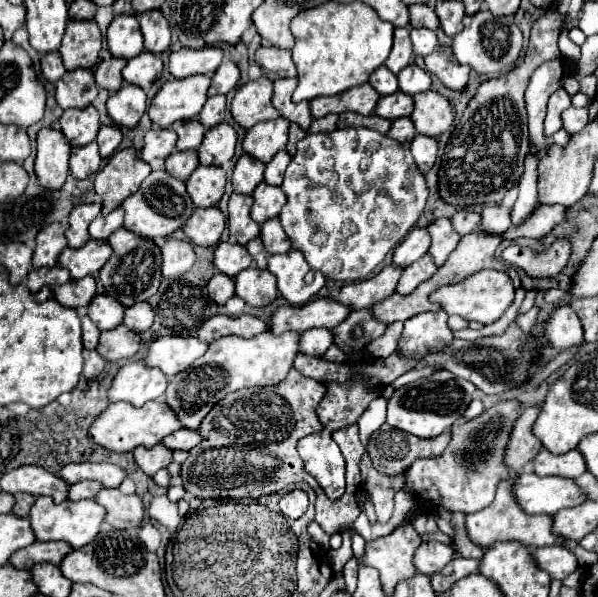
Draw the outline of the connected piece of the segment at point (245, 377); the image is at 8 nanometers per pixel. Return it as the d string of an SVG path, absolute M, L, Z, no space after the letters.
M262 333L252 339L242 337L222 337L210 345L206 355L202 355L194 365L178 377L174 377L166 389L166 403L174 407L178 413L178 419L188 429L198 429L202 419L208 415L208 411L224 399L228 393L244 389L244 387L266 387L276 385L282 381L288 371L292 369L294 357L300 351L300 335L298 333L284 333L284 335L272 335Z

